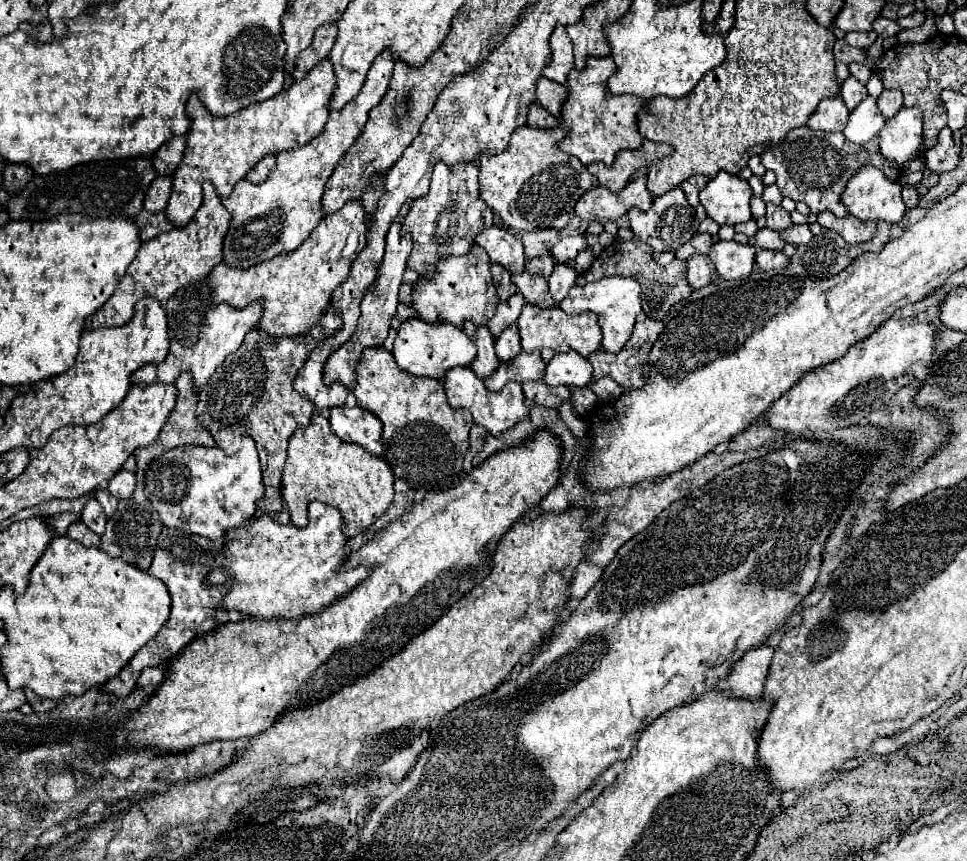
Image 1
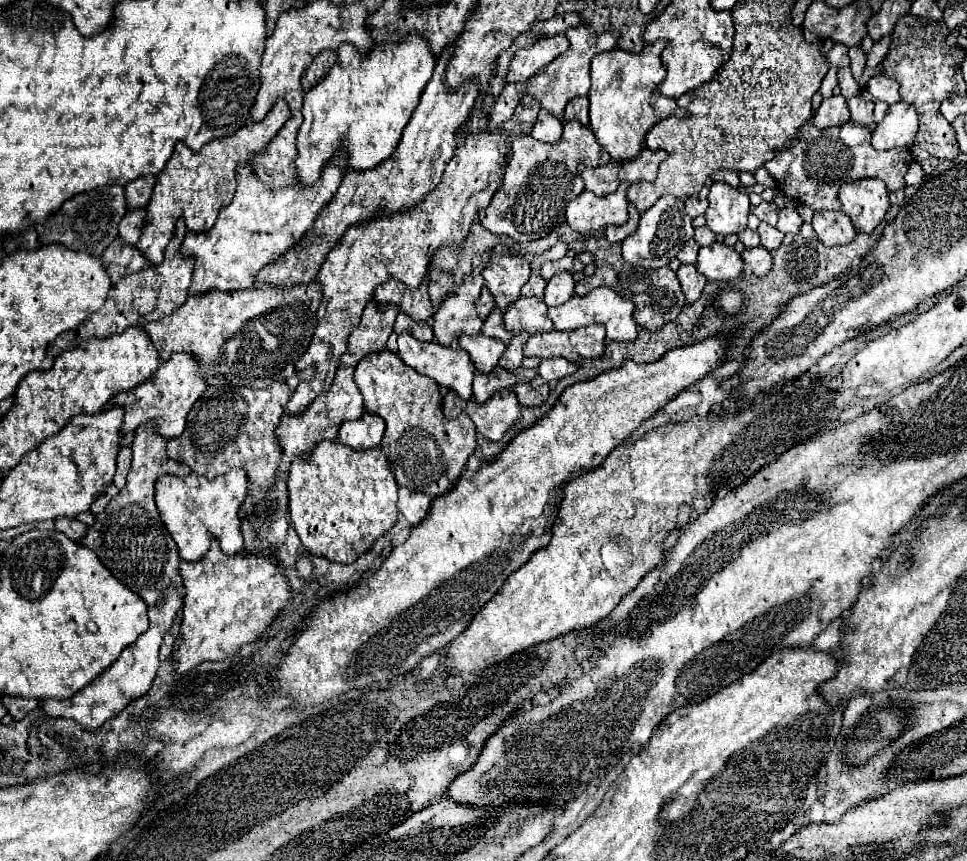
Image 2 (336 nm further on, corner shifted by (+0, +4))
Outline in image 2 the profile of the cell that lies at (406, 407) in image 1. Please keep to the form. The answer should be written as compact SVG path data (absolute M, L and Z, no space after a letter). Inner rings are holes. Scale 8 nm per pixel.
M379 351L379 353L365 355L355 369L355 383L365 399L365 409L385 419L387 429L385 429L381 447L387 455L387 461L395 475L397 485L407 487L409 491L421 491L429 495L431 499L449 491L455 485L455 481L459 479L469 455L475 451L475 445L477 445L475 443L475 423L471 423L471 417L459 415L457 419L447 421L441 413L443 395L439 391L439 385L415 373L411 367L403 365L403 361L391 351Z

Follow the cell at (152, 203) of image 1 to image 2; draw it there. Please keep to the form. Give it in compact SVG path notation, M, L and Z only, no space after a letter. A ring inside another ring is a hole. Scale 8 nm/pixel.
M145 209L129 211L127 215L123 215L123 219L119 221L119 237L125 243L135 245L139 241L139 235L141 235L143 221L145 221Z

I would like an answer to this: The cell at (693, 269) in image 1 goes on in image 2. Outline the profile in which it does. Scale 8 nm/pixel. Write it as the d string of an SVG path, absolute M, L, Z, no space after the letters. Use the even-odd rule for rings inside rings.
M681 265L677 271L677 279L681 283L681 289L685 293L685 301L693 303L699 299L703 287L705 287L705 277L695 269L695 265Z

